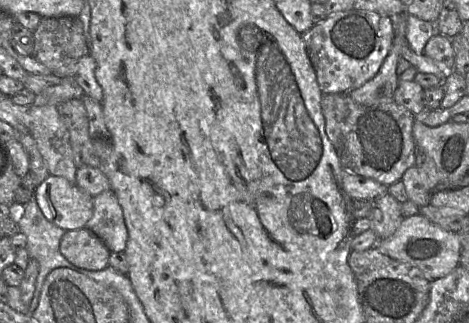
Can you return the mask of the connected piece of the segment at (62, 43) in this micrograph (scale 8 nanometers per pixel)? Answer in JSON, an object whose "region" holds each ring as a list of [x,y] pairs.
{"region":[[[78,16],[42,17],[33,31],[33,56],[58,77],[74,77],[81,57],[89,54],[83,32],[83,23]]]}

